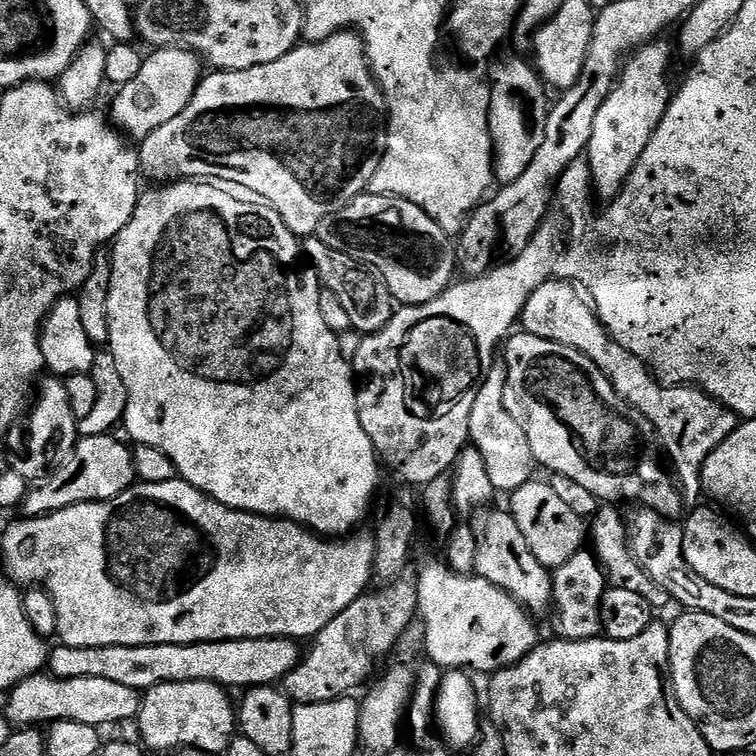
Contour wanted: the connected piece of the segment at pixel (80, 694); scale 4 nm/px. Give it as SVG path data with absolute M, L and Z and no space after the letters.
M51 674L28 676L7 693L6 715L13 726L44 726L53 720L86 722L100 728L104 724L135 721L140 715L141 689L109 682L106 678L58 678Z

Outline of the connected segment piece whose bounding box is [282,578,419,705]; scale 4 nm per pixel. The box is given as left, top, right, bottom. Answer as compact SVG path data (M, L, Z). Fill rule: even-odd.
M397 578L379 590L369 591L350 605L338 618L334 618L317 636L311 637L312 644L301 655L300 663L288 671L282 681L283 691L297 705L317 704L339 700L352 691L372 672L372 667L399 642L404 631L418 616L417 581Z

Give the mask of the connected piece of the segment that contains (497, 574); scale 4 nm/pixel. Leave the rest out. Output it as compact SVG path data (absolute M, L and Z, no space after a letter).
M511 511L488 512L481 518L474 572L506 590L529 613L537 614L552 608L552 572L534 558L534 550L530 550L526 538L522 538L522 530L518 530L518 522Z

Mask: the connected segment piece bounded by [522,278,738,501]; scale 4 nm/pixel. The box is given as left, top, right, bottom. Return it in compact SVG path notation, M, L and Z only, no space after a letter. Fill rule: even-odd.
M560 279L547 280L530 296L524 307L523 331L582 350L598 370L608 375L618 394L651 422L656 439L670 461L683 499L701 499L702 466L717 446L738 427L736 412L699 386L673 386L657 379L648 365L612 340L591 299L581 289L580 293L570 281Z

